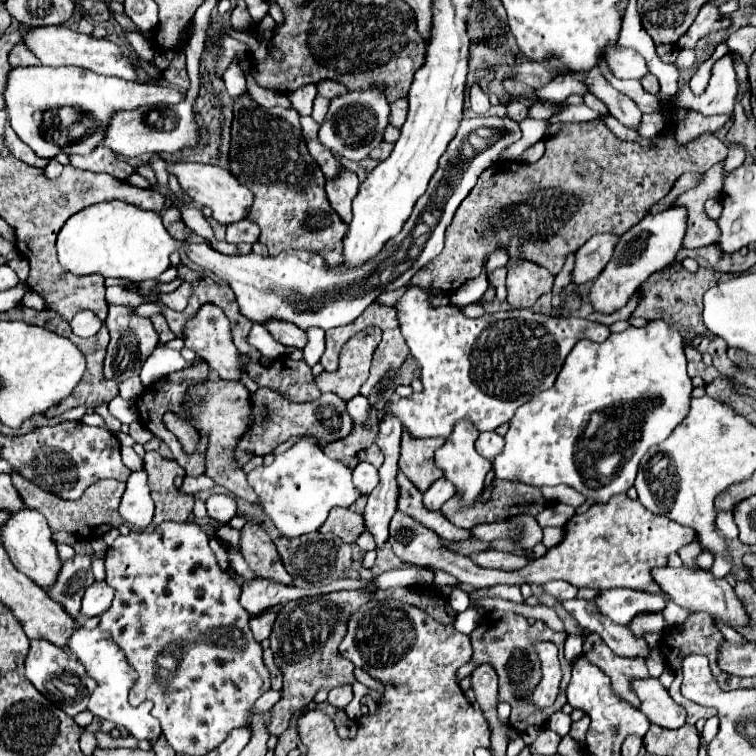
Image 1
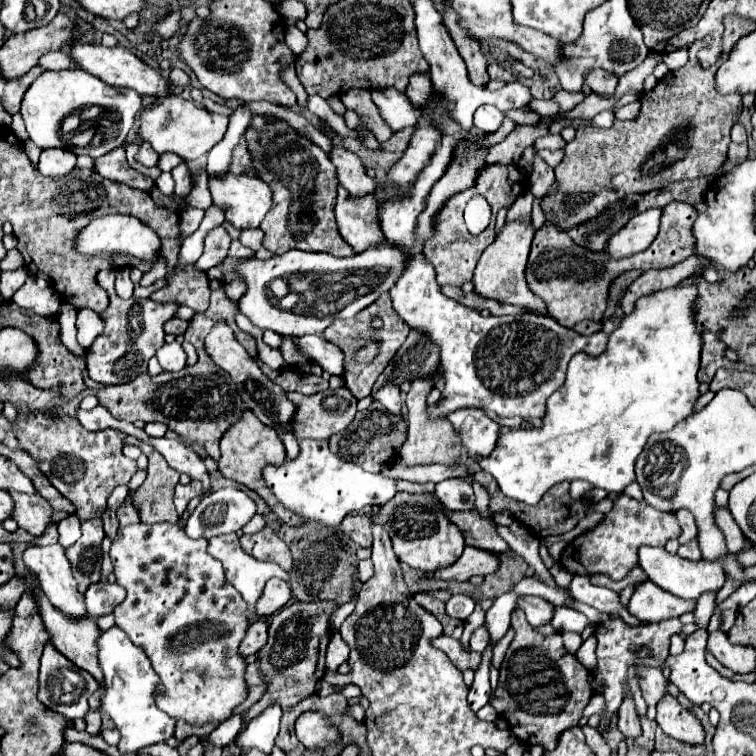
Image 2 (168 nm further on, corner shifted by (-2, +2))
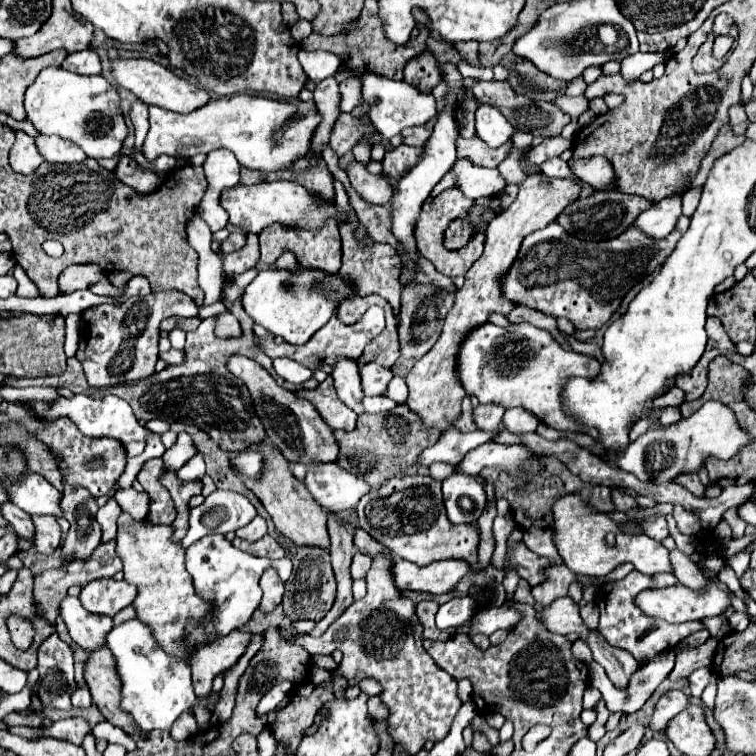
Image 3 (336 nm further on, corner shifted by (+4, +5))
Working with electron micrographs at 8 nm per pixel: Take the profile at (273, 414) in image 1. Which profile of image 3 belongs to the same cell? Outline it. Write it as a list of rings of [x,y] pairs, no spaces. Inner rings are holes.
[[[331,379],[319,383],[319,387],[313,389],[313,391],[301,389],[297,395],[303,397],[303,399],[309,399],[317,407],[321,417],[329,423],[329,427],[345,429],[345,431],[353,431],[355,429],[357,415],[337,397],[335,387],[331,385]]]

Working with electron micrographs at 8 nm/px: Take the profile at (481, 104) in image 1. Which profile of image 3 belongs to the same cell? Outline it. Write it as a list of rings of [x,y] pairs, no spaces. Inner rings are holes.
[[[481,105],[477,109],[475,129],[477,129],[477,137],[483,139],[493,149],[505,145],[515,133],[515,127],[495,107],[489,105]]]

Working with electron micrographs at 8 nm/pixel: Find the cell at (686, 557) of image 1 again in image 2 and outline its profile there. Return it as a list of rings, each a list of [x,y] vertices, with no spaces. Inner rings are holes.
[[[681,510],[679,514],[677,514],[677,520],[679,520],[679,524],[681,524],[681,536],[679,536],[679,544],[687,544],[687,542],[691,542],[695,536],[697,536],[697,528],[695,528],[695,520],[693,520],[693,516],[689,516],[687,514],[687,510]]]

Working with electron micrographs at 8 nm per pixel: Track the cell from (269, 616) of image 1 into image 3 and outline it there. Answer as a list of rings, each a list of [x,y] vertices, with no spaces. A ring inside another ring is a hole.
[[[233,631],[229,633],[229,637],[219,637],[217,641],[199,647],[197,653],[191,657],[189,665],[193,671],[193,687],[197,693],[197,703],[193,711],[201,731],[205,731],[211,721],[209,695],[213,679],[237,663],[237,659],[247,649],[249,641],[251,641],[249,633]]]

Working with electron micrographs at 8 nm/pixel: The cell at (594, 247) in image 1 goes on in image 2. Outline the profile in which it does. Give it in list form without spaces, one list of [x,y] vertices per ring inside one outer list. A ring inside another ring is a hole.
[[[659,208],[637,214],[629,224],[625,224],[619,232],[615,232],[607,240],[603,252],[611,258],[627,258],[631,254],[641,252],[657,236],[659,220],[661,220],[661,210]]]

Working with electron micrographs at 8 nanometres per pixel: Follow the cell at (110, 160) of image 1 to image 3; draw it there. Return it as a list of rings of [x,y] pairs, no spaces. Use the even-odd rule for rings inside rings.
[[[121,155],[121,161],[119,161],[117,169],[115,169],[115,175],[117,175],[125,185],[133,187],[137,193],[143,193],[143,195],[153,193],[153,191],[159,187],[159,183],[161,183],[159,177],[157,177],[153,171],[139,167],[133,159],[123,157],[123,155]]]

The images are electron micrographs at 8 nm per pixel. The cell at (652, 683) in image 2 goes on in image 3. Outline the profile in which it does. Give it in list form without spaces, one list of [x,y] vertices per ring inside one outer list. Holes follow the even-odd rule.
[[[673,689],[673,691],[665,693],[665,695],[657,701],[655,711],[651,713],[651,719],[649,719],[651,729],[657,731],[657,733],[665,731],[667,725],[669,725],[669,721],[671,721],[673,717],[677,717],[677,713],[685,711],[687,707],[689,707],[689,697],[687,697],[683,691]]]

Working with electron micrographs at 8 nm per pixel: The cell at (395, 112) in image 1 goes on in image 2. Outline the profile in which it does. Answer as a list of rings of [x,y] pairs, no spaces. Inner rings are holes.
[[[415,74],[411,76],[409,80],[409,86],[405,90],[405,94],[409,96],[409,102],[413,106],[421,106],[425,104],[427,100],[431,100],[431,92],[433,92],[433,84],[431,84],[431,78],[427,74]]]

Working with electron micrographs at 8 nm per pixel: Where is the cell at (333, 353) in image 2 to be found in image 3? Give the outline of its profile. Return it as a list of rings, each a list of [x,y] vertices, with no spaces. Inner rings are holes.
[[[339,359],[337,365],[333,367],[333,381],[335,381],[335,389],[339,399],[353,409],[357,415],[365,413],[363,407],[363,389],[361,389],[361,377],[359,377],[359,369],[353,361],[349,359]]]

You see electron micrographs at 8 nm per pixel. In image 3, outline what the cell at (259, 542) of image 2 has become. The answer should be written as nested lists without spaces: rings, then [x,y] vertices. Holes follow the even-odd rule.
[[[265,535],[265,537],[261,537],[255,543],[249,543],[249,541],[243,541],[243,539],[235,537],[231,543],[237,549],[249,551],[249,553],[253,553],[257,557],[269,557],[269,559],[281,559],[281,557],[285,557],[285,549],[271,535]]]

